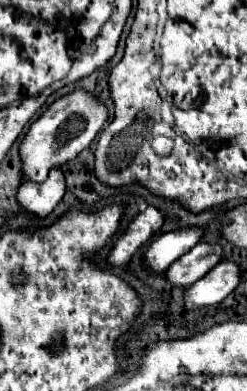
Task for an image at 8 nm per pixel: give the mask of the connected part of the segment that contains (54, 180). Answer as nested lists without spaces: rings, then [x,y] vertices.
[[[53,168],[49,172],[49,178],[41,184],[35,182],[23,182],[17,190],[17,202],[21,210],[45,218],[53,212],[53,208],[61,202],[65,194],[65,178],[59,168]]]

